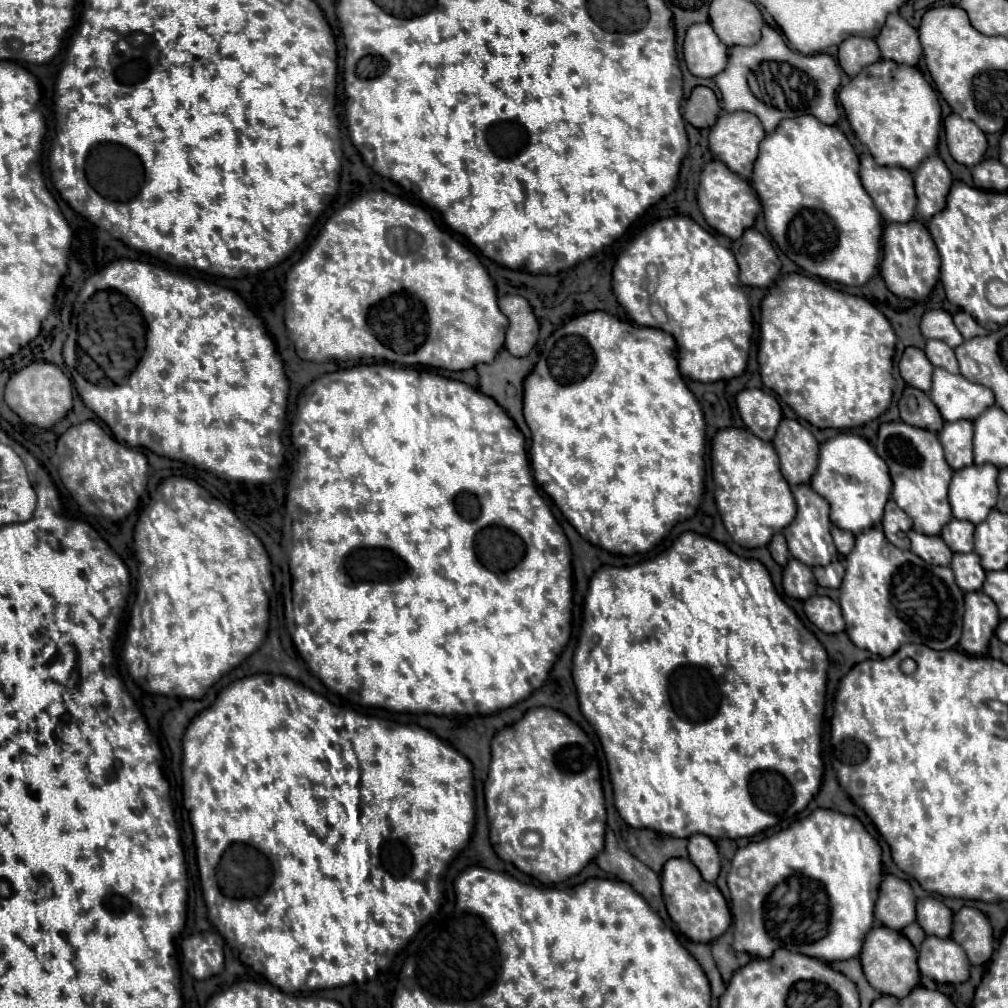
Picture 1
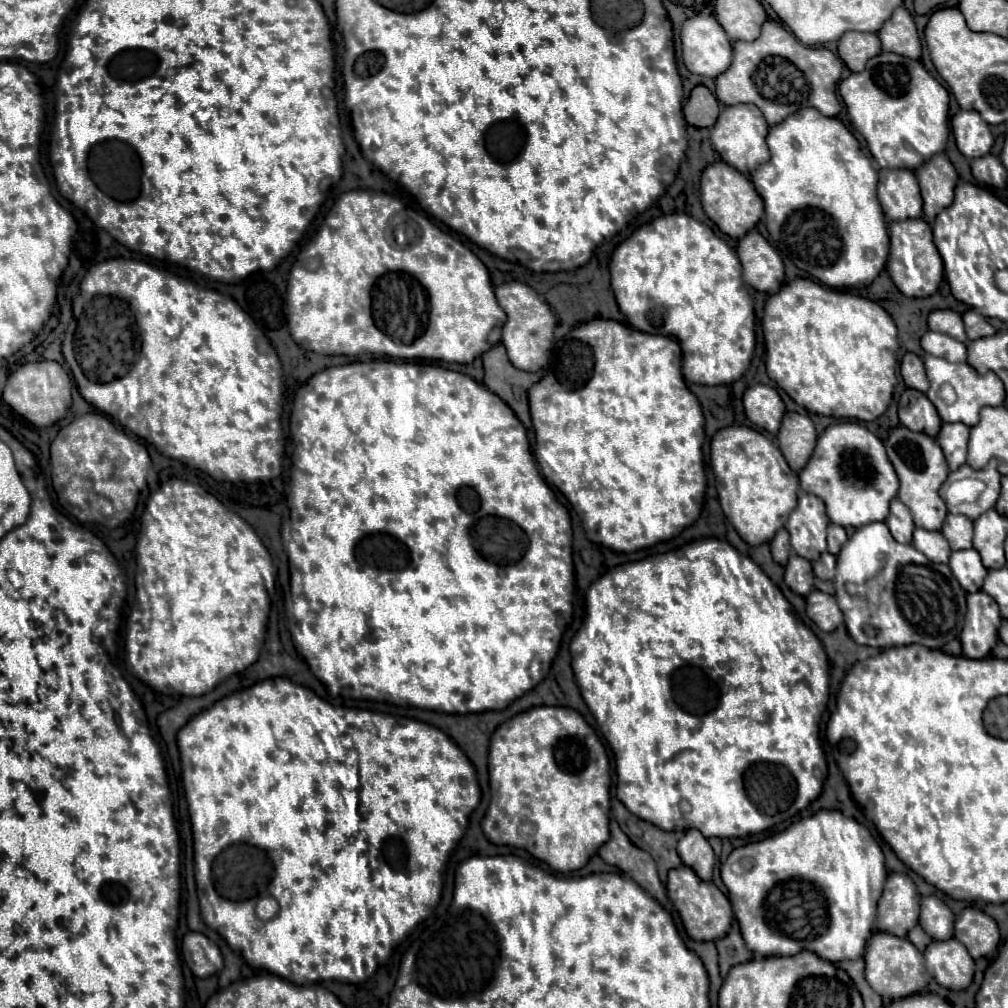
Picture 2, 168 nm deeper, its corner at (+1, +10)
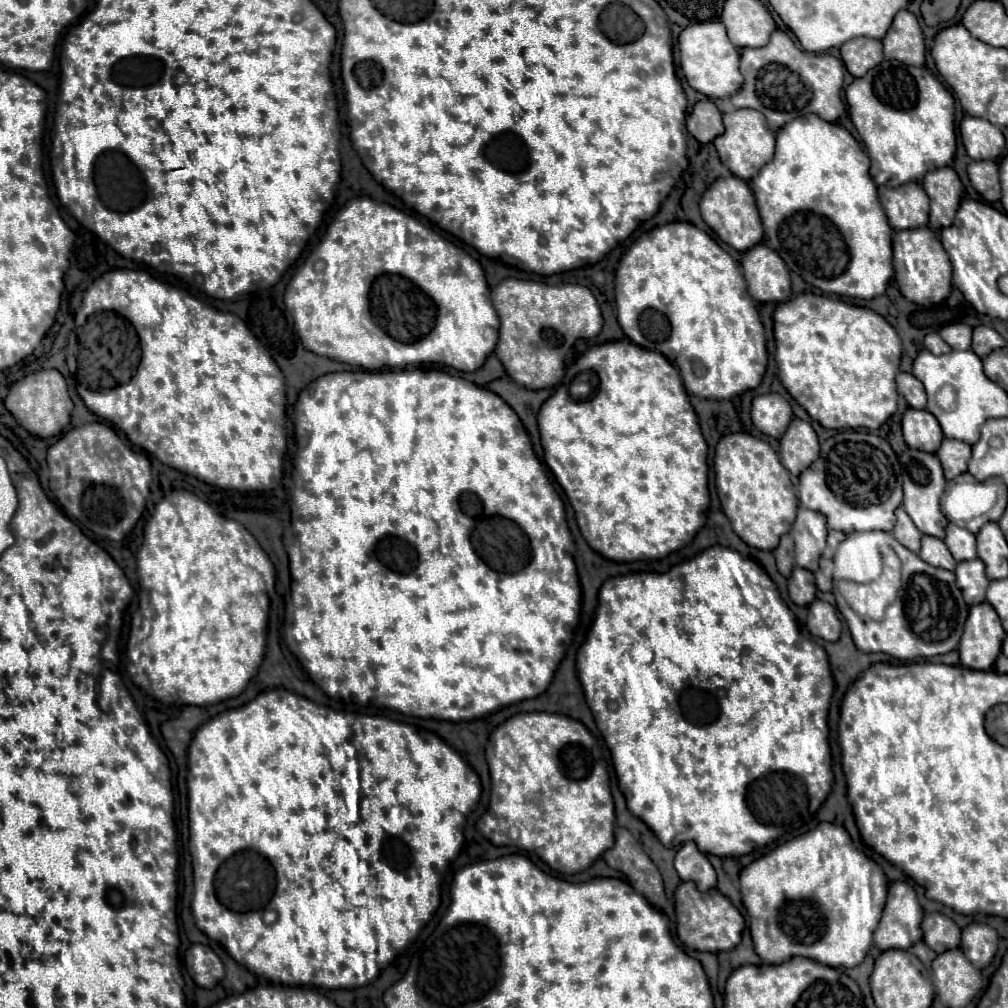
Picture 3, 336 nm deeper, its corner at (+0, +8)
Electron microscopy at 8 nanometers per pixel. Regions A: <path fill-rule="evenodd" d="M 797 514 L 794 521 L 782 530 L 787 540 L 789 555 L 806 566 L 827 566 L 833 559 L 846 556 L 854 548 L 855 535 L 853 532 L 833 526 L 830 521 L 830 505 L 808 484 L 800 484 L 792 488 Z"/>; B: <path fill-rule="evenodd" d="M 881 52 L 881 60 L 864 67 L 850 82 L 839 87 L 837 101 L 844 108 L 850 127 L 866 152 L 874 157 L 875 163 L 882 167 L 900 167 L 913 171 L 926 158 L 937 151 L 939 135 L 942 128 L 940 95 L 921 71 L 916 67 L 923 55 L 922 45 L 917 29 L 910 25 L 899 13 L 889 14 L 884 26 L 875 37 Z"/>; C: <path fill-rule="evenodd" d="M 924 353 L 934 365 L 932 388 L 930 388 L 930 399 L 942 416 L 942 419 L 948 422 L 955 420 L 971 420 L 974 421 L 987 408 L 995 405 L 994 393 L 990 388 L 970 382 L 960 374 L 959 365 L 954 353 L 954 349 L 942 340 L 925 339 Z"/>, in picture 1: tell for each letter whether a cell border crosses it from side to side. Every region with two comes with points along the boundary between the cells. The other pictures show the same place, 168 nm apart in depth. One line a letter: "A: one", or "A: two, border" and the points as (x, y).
A: two, border (833, 526), (830, 534), (838, 555)
B: two, border (881, 59), (892, 59), (915, 67)
C: two, border (934, 367), (943, 367), (952, 373), (959, 373)

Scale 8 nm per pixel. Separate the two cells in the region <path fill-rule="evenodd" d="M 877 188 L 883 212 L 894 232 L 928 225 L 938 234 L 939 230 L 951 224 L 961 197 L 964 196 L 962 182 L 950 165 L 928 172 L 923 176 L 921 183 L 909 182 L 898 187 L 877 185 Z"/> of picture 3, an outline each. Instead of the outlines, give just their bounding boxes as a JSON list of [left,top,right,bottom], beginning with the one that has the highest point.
[[921,165,964,234],[877,182,930,232]]

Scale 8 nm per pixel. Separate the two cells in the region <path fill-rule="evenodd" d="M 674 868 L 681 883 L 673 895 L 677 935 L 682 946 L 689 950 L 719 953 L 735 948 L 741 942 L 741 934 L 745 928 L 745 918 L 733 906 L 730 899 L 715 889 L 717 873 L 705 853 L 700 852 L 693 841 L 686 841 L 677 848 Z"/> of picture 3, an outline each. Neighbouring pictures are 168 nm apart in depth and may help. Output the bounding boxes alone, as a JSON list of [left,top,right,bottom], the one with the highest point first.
[[673,841,717,892],[673,881,745,953]]

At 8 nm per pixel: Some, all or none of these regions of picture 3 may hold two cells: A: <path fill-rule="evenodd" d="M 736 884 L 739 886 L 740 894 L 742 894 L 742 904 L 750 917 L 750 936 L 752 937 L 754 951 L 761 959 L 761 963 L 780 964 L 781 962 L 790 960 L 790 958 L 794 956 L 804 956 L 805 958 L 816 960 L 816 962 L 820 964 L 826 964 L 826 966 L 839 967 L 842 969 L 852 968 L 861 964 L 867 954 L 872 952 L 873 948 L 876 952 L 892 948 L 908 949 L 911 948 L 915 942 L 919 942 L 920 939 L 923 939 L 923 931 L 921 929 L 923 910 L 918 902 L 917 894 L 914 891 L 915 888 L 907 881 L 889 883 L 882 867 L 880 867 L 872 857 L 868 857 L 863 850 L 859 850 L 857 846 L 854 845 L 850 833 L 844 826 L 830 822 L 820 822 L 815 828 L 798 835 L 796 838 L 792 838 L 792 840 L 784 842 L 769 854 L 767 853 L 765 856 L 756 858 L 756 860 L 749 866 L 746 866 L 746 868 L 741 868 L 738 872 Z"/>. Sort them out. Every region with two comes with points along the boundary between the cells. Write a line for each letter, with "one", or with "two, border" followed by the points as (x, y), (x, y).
A: two, border (889, 883), (886, 888), (886, 901), (882, 908), (880, 919), (872, 934), (873, 947)

